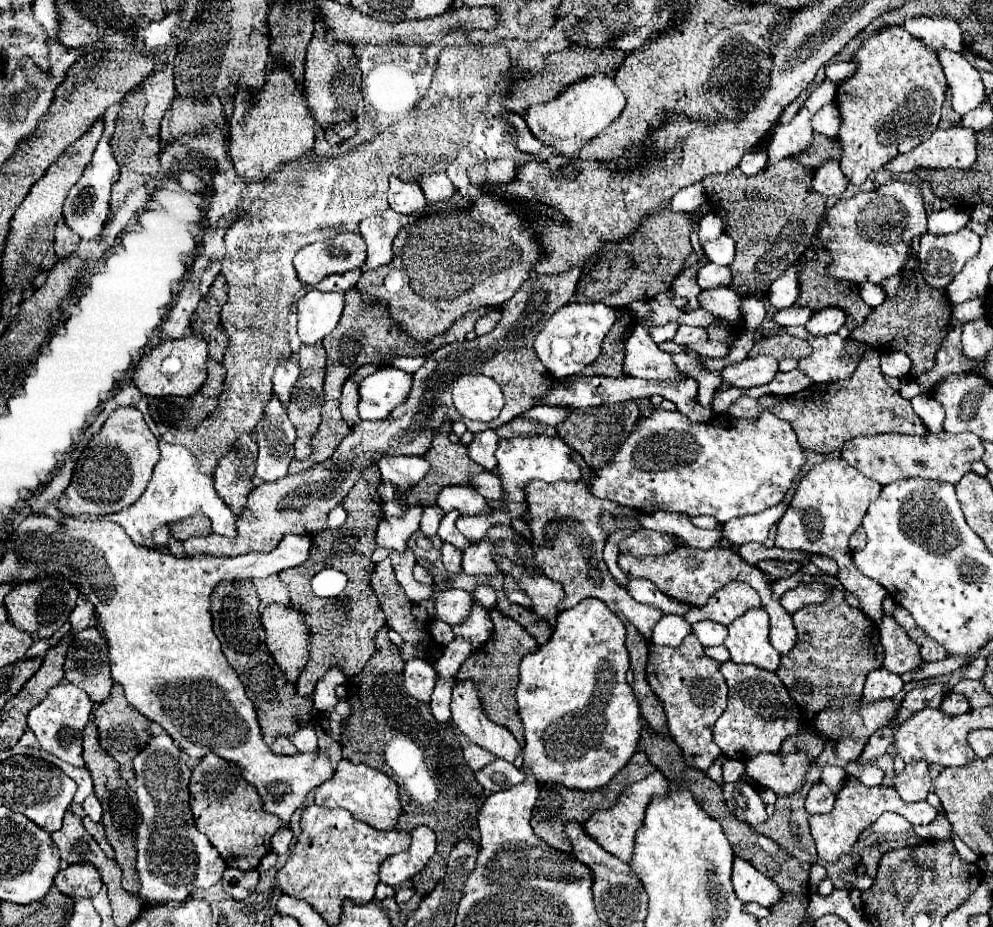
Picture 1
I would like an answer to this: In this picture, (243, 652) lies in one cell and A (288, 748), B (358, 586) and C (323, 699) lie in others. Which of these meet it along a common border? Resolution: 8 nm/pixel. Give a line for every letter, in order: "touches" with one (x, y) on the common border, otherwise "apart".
A: touches (278, 737)
B: touches (298, 693)
C: touches (314, 707)

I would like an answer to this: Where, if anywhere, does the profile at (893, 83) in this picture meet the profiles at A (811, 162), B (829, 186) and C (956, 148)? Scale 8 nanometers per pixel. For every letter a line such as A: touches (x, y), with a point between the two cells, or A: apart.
A: touches (839, 149)
B: touches (843, 172)
C: touches (910, 149)

